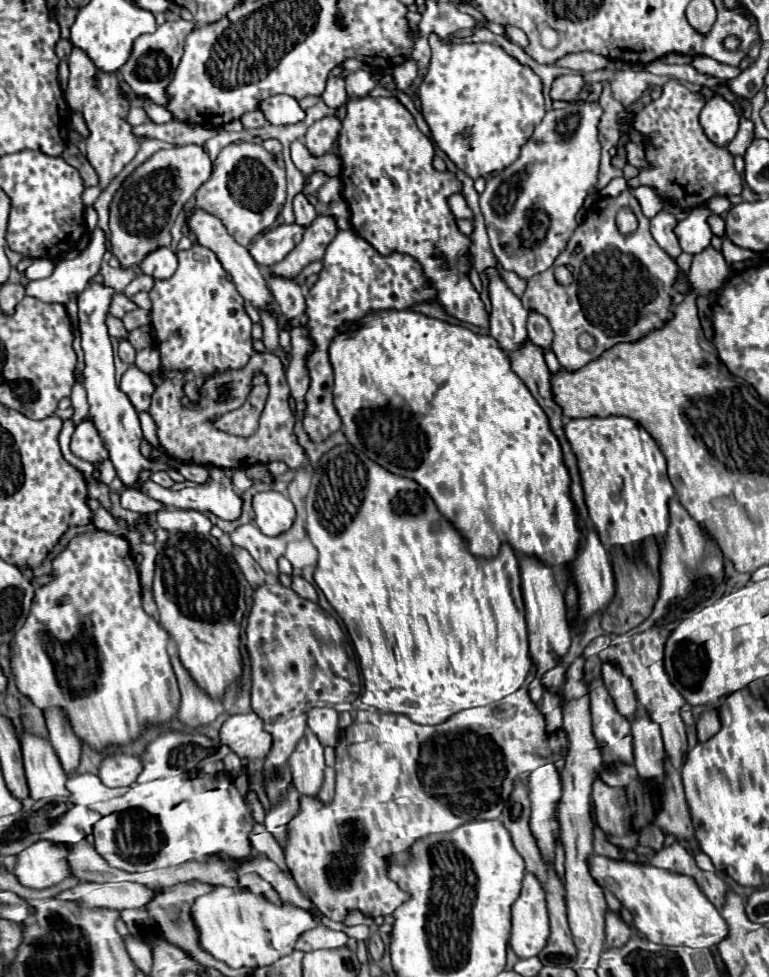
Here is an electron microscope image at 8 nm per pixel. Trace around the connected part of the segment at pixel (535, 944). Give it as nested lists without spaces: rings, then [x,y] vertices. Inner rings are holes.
[[[527,873],[517,901],[511,905],[513,929],[509,945],[519,959],[539,955],[549,937],[549,917],[545,905],[545,891],[535,875]]]

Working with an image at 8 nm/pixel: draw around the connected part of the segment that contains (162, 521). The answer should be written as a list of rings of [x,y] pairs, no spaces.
[[[159,509],[157,511],[157,525],[167,529],[169,533],[209,533],[213,523],[201,511],[189,509]]]

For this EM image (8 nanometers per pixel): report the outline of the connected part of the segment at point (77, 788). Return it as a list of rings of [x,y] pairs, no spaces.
[[[85,773],[85,775],[73,775],[73,777],[69,777],[67,789],[71,793],[71,797],[69,797],[71,803],[79,803],[79,805],[90,809],[88,805],[93,805],[97,801],[109,801],[113,797],[119,797],[119,795],[127,793],[129,787],[111,789],[111,787],[103,785],[97,775]]]

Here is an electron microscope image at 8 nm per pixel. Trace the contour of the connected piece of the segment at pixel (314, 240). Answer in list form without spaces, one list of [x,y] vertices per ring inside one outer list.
[[[319,213],[313,221],[313,225],[309,225],[303,233],[301,243],[277,265],[273,265],[269,269],[269,273],[273,275],[281,275],[281,277],[295,277],[301,273],[303,267],[307,267],[311,261],[319,261],[323,259],[323,253],[327,249],[327,245],[333,241],[333,237],[337,235],[337,223],[335,217]]]

